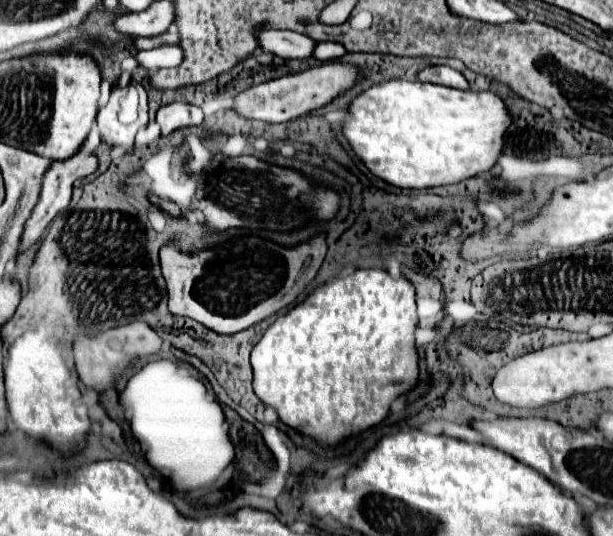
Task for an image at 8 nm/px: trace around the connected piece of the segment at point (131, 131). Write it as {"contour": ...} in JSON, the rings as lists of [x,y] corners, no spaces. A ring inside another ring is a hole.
{"contour":[[[131,82],[127,88],[113,88],[107,106],[101,108],[97,114],[97,128],[101,140],[107,142],[111,148],[121,148],[127,154],[135,148],[135,134],[143,126],[147,126],[145,88],[137,82]],[[127,98],[129,108],[125,106]]]}

